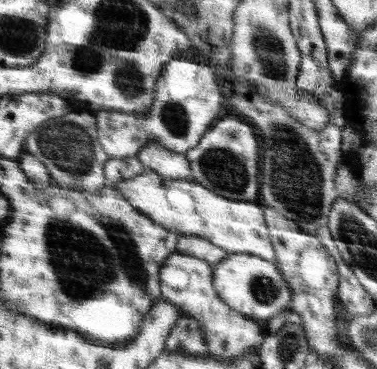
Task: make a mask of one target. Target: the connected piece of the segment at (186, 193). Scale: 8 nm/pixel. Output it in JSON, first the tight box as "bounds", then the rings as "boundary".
{"bounds":[115,167,277,262],"boundary":[[[147,167],[137,176],[119,180],[115,187],[146,218],[153,219],[179,236],[197,235],[228,253],[254,254],[269,262],[277,262],[265,220],[265,209],[259,201],[223,198],[194,179],[165,178]]]}

